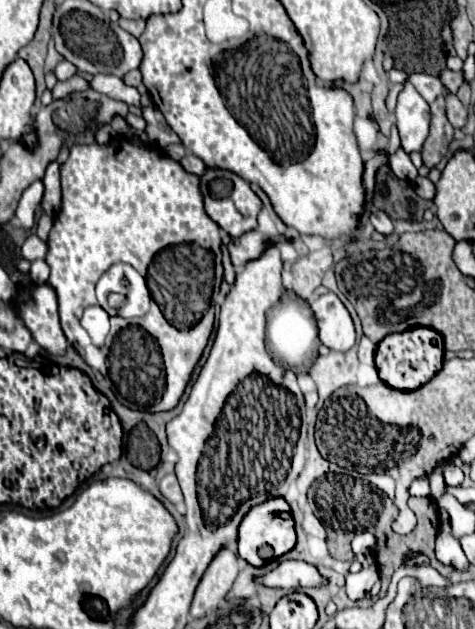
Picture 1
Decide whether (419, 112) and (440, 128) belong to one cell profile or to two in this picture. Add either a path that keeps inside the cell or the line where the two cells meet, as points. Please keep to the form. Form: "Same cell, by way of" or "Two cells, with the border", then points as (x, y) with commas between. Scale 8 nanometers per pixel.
Two cells, with the border (421, 152), (424, 143), (426, 142), (426, 139), (429, 135), (429, 126), (431, 123), (431, 109), (429, 104)

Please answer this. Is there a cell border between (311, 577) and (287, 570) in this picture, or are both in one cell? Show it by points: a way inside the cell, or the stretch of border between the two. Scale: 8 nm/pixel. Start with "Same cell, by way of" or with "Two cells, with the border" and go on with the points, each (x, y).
Same cell, by way of (299, 573)

